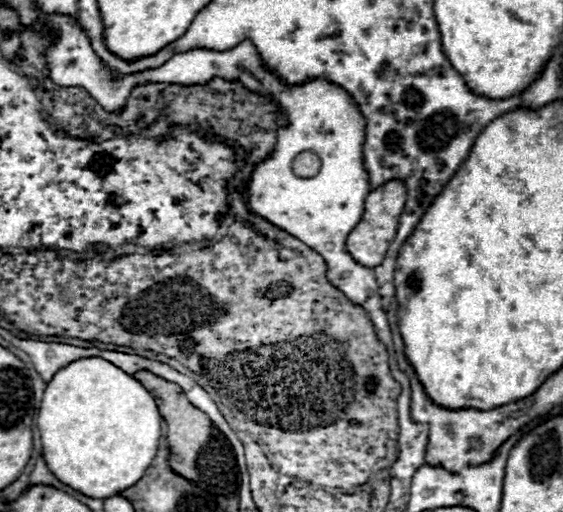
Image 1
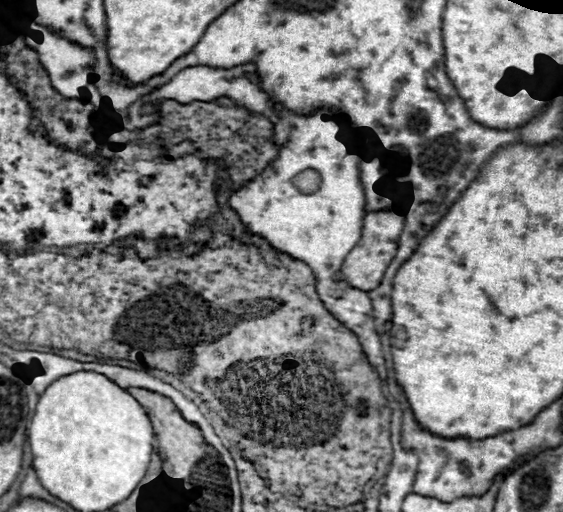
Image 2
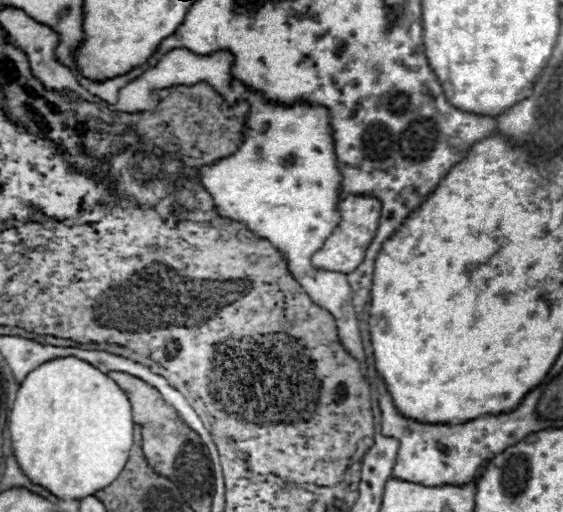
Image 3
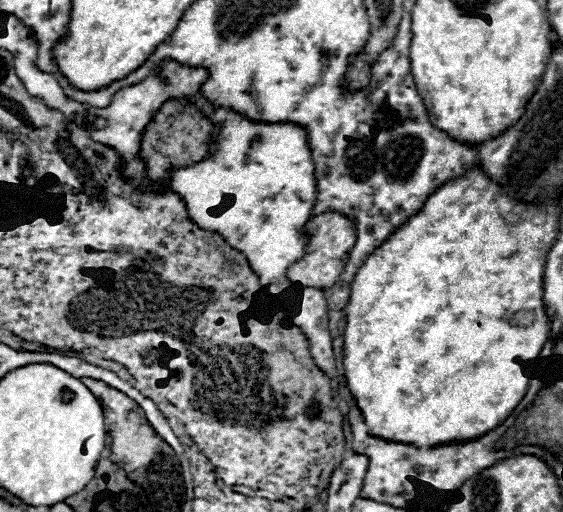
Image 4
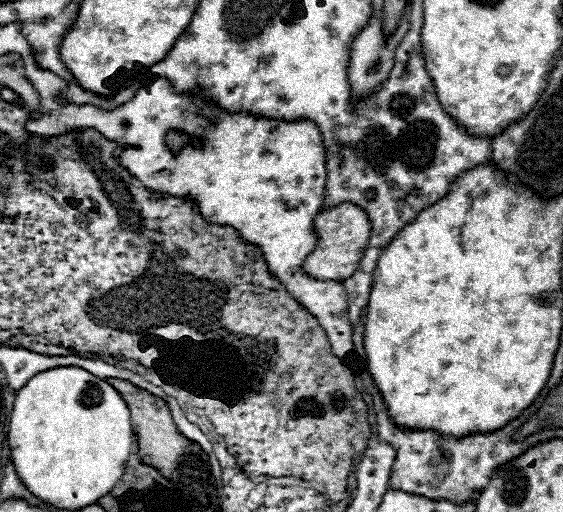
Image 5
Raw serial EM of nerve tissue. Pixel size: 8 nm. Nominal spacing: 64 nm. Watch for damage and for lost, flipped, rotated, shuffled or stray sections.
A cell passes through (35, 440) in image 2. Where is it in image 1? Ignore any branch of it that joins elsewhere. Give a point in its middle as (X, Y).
(99, 427)

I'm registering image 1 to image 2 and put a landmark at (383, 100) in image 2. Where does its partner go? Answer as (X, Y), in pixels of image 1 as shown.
(377, 79)

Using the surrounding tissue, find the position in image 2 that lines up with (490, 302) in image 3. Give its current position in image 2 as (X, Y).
(509, 322)

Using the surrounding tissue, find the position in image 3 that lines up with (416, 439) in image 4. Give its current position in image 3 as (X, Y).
(444, 422)

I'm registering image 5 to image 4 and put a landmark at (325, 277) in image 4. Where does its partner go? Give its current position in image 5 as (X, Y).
(346, 264)

